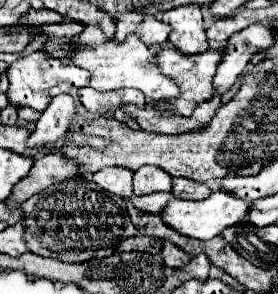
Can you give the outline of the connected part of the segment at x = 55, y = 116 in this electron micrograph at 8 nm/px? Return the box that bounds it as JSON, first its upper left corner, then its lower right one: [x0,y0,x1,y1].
[29,95,75,147]

